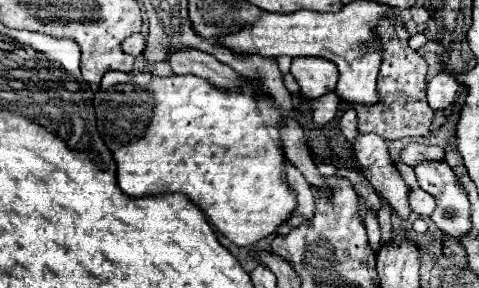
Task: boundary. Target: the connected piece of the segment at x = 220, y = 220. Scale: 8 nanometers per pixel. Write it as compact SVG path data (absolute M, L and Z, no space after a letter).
M110 70L104 74L100 90L94 96L94 110L98 132L116 162L118 186L128 196L140 198L184 192L236 246L252 246L264 236L274 234L280 222L288 220L296 208L296 198L286 184L282 142L276 120L272 120L280 118L280 112L270 102L256 104L246 94L236 96L216 90L196 76L158 78L148 72L132 74Z

